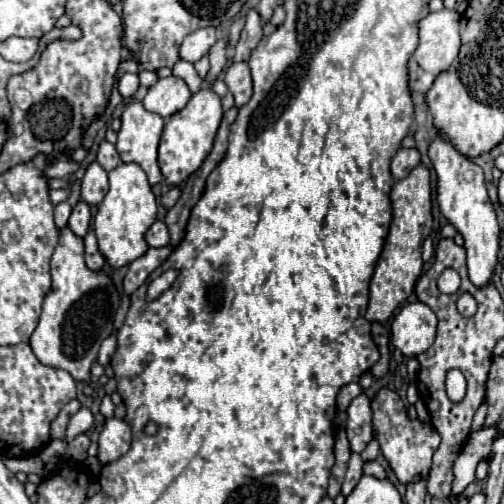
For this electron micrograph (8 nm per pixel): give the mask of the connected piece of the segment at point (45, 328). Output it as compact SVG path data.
M68 228L60 232L60 242L50 262L52 290L44 298L38 328L30 336L30 346L44 366L66 370L74 380L88 382L90 366L98 358L98 348L114 330L114 314L120 296L104 272L90 272L84 264L84 242Z

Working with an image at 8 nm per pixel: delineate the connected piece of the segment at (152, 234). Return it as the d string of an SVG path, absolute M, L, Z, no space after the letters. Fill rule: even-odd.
M154 222L150 226L150 230L146 232L146 242L152 246L152 248L164 248L170 244L170 234L168 234L168 228L164 222Z

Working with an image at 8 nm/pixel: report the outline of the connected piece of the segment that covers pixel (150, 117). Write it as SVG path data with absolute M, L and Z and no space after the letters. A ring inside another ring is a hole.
M132 100L122 112L122 128L118 132L116 150L122 162L138 164L150 184L164 180L158 168L158 142L162 136L164 118L148 112L142 102Z

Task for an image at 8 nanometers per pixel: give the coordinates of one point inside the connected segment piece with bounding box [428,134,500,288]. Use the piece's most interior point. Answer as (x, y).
(462, 197)

